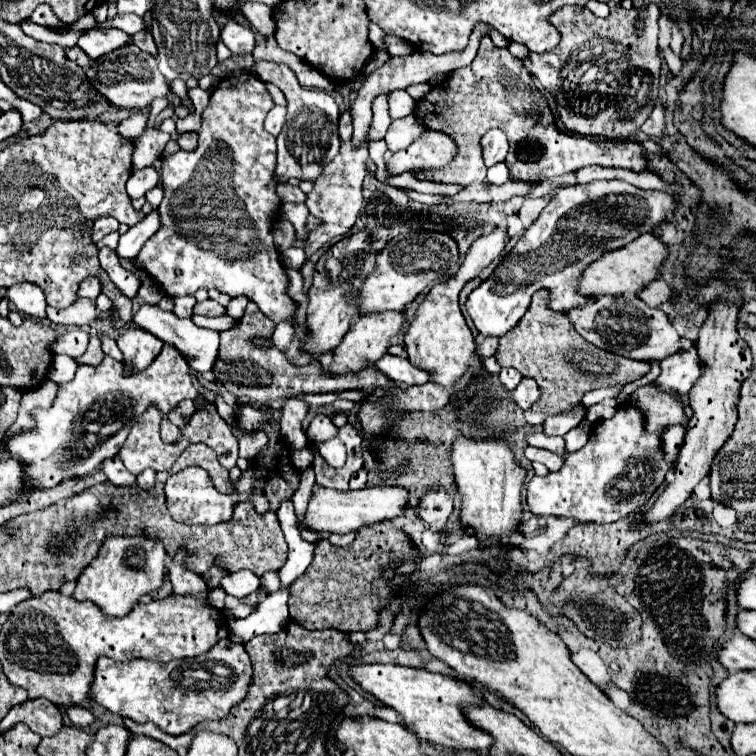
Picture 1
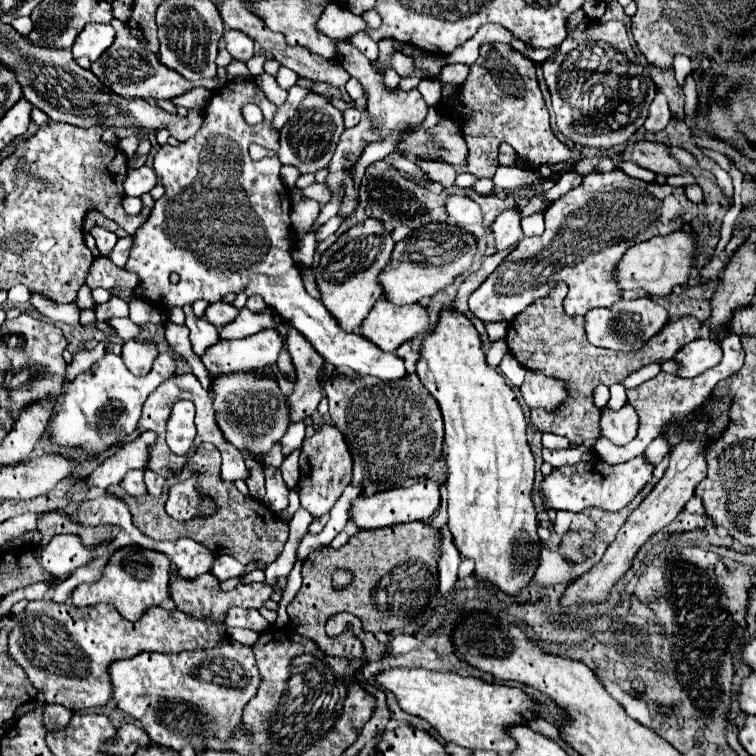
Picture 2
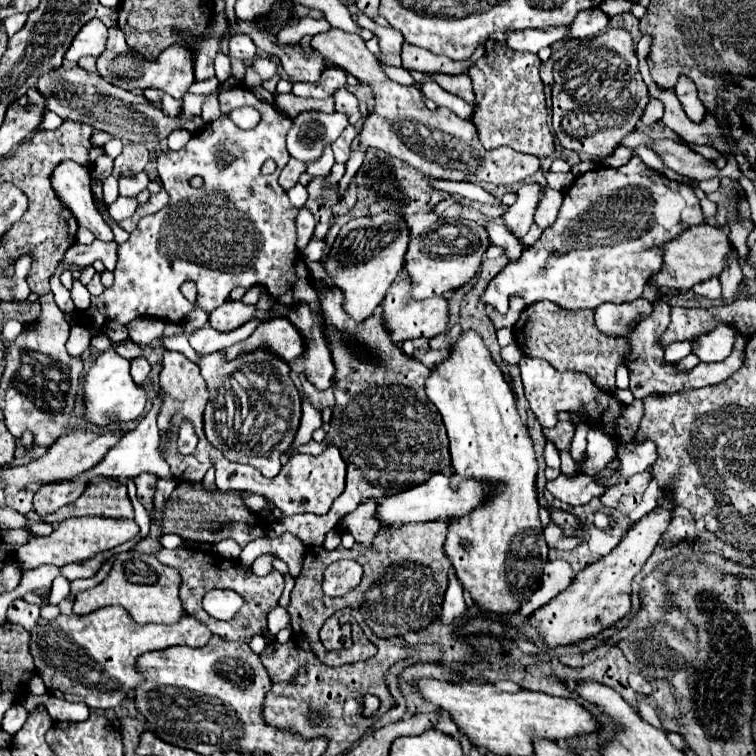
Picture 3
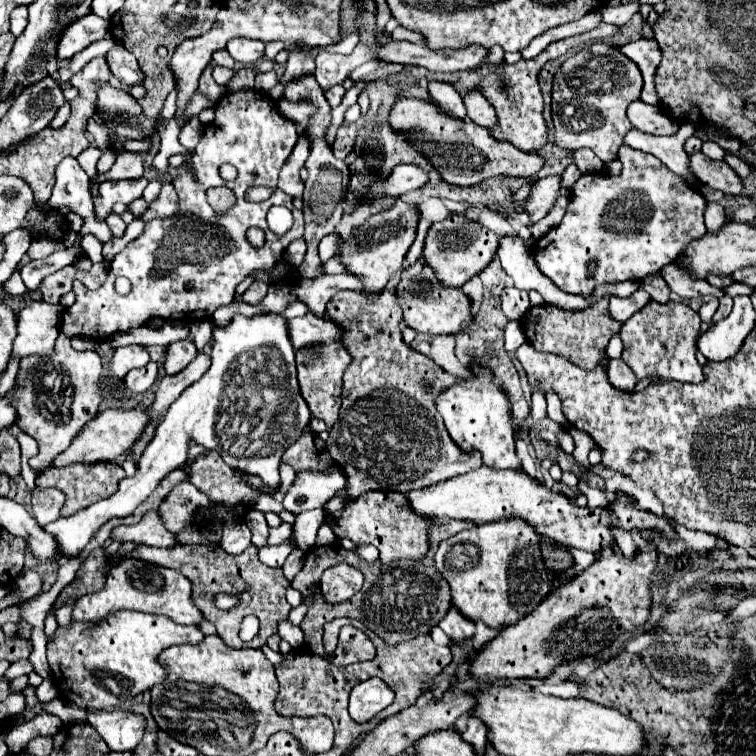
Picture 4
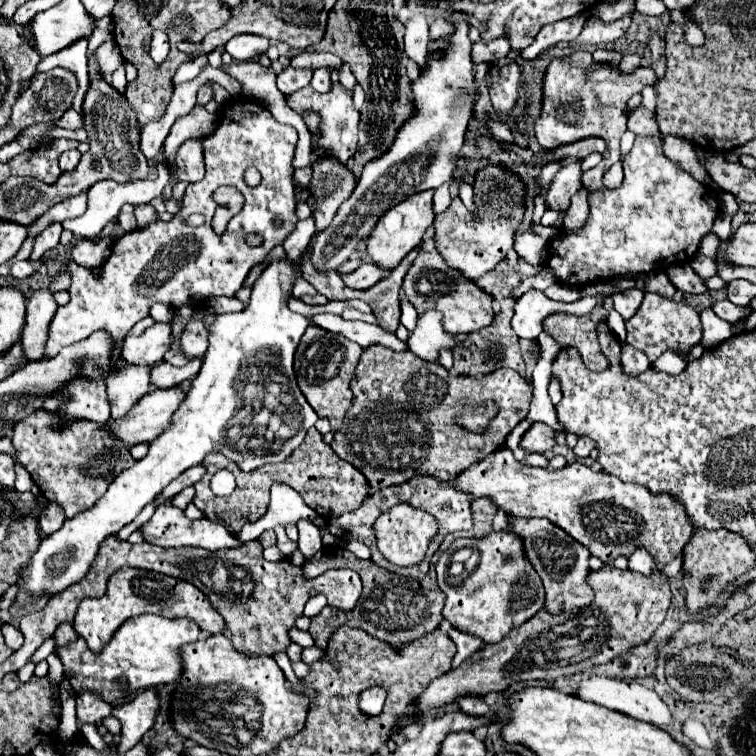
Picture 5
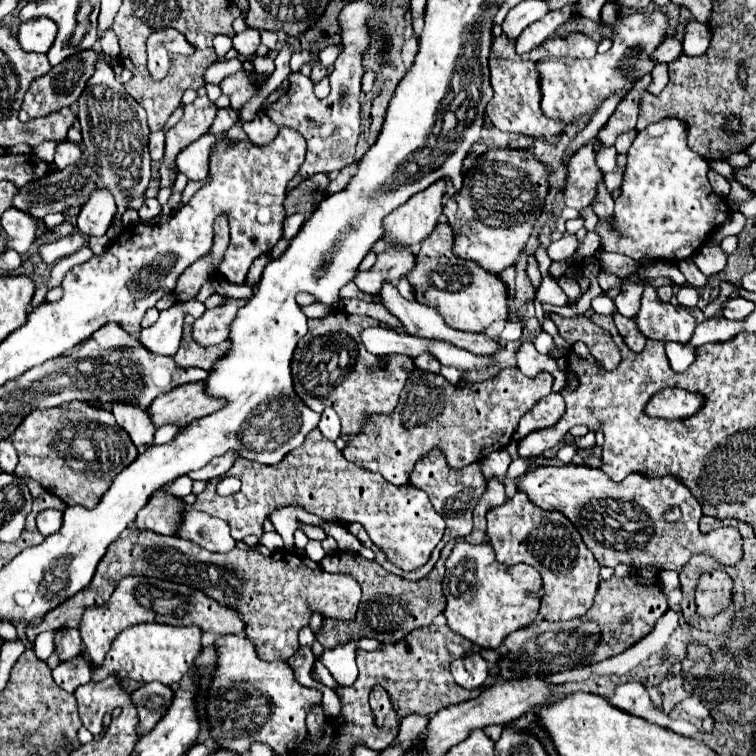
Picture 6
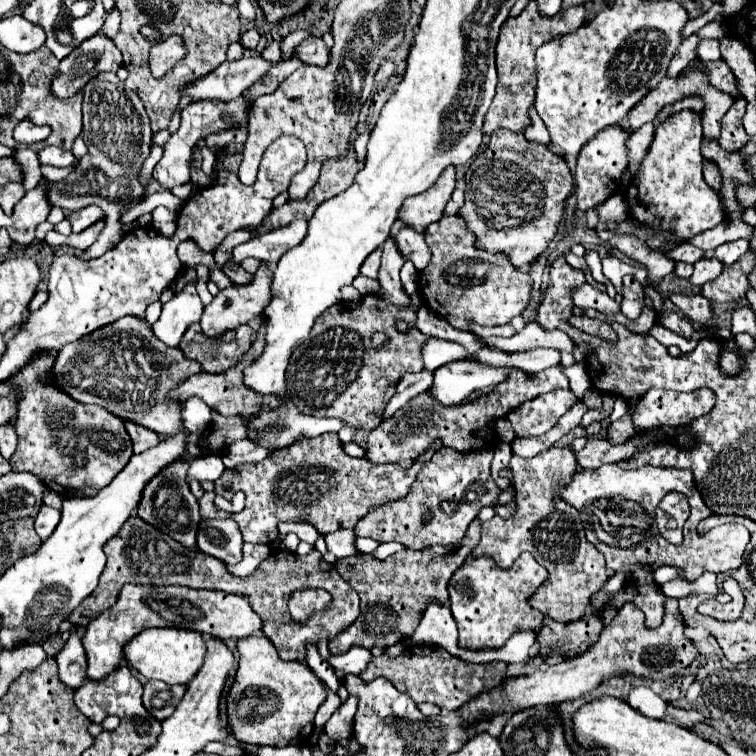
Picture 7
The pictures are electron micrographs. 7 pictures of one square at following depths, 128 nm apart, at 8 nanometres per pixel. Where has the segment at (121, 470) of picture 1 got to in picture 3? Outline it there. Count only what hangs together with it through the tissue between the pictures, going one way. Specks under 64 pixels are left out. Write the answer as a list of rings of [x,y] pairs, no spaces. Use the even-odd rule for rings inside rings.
[[[140,474],[134,478],[137,498],[144,506],[152,506],[152,490],[156,488],[158,480],[160,478],[156,474]]]

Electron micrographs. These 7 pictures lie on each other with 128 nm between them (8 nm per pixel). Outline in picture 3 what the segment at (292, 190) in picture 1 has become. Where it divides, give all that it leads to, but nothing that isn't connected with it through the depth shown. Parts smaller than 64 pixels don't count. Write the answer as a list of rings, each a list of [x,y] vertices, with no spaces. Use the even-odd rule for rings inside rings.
[[[334,164],[331,173],[328,176],[314,176],[310,180],[308,188],[308,200],[304,204],[306,210],[312,212],[314,220],[316,220],[316,230],[314,230],[314,238],[324,238],[330,230],[330,222],[334,218],[332,208],[340,202],[340,194],[338,194],[338,182],[345,173],[346,166]]]

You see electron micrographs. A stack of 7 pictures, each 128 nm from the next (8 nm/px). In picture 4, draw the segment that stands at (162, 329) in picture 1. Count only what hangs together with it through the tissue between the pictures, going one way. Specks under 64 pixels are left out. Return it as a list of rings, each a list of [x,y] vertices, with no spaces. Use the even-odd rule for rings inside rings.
[[[312,312],[302,318],[292,318],[290,332],[294,348],[302,348],[304,344],[314,342],[332,342],[346,338],[344,328],[340,328],[340,324],[336,324],[330,316],[318,316]]]

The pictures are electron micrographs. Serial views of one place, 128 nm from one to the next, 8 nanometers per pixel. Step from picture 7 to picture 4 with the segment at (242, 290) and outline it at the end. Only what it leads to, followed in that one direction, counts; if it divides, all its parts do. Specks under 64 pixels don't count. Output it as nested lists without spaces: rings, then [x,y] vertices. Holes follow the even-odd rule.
[[[192,338],[178,340],[178,342],[170,344],[170,350],[168,350],[166,362],[164,362],[166,374],[176,374],[182,368],[186,368],[190,364],[190,360],[196,358],[196,352],[198,352],[198,348],[196,348]]]

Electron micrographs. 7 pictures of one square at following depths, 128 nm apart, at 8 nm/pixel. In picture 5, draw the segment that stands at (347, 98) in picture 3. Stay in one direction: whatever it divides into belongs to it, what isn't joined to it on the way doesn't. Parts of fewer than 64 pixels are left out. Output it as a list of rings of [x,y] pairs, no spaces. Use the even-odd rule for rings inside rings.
[[[318,68],[318,70],[314,70],[314,76],[312,76],[310,86],[312,86],[316,92],[328,92],[328,88],[332,86],[332,84],[330,84],[330,70],[328,70],[328,68]]]

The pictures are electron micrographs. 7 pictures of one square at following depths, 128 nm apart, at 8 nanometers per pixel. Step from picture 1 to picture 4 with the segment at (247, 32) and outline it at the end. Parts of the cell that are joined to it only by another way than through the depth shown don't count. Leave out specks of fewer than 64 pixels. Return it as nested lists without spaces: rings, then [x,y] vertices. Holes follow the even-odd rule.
[[[232,38],[226,46],[226,50],[230,52],[230,56],[236,62],[242,64],[256,64],[264,58],[264,48],[266,44],[260,40],[248,40],[248,38]]]

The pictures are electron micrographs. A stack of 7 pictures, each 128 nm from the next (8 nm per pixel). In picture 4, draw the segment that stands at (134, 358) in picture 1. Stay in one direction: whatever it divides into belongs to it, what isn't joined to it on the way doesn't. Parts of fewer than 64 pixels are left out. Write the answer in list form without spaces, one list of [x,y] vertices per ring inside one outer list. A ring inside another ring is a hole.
[[[148,362],[144,368],[138,368],[138,370],[128,372],[128,374],[122,378],[122,384],[124,384],[128,390],[140,394],[140,392],[146,392],[146,390],[154,384],[156,376],[158,376],[158,364],[156,364],[156,362]]]

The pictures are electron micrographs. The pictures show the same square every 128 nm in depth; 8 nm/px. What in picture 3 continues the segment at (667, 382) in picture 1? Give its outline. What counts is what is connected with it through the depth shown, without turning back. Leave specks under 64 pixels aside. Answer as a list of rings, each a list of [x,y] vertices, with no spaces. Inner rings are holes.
[[[726,322],[716,324],[716,328],[708,334],[702,334],[696,342],[694,342],[694,354],[700,358],[700,362],[722,362],[730,356],[730,352],[734,350],[736,340],[742,334]]]

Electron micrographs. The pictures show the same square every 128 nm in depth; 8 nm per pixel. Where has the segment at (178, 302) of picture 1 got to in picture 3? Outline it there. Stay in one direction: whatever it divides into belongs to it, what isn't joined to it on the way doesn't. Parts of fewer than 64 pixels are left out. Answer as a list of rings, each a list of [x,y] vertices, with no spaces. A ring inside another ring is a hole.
[[[251,320],[248,324],[232,330],[232,332],[216,332],[214,328],[206,326],[194,334],[190,334],[190,346],[196,350],[198,356],[208,356],[212,352],[218,352],[222,348],[228,348],[232,344],[238,344],[242,340],[246,340],[262,322],[258,320]]]

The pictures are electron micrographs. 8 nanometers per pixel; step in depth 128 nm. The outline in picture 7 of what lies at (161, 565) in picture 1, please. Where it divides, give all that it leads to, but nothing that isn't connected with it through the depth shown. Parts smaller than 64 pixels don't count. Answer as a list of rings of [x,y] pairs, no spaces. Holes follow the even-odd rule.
[[[126,584],[118,596],[118,602],[98,618],[90,620],[86,628],[82,638],[82,646],[88,658],[86,678],[92,682],[104,680],[110,672],[124,664],[124,646],[136,636],[136,632],[160,626],[196,630],[222,640],[242,640],[246,636],[258,634],[262,630],[262,620],[252,610],[248,600],[236,594],[220,590],[192,590],[184,586]]]

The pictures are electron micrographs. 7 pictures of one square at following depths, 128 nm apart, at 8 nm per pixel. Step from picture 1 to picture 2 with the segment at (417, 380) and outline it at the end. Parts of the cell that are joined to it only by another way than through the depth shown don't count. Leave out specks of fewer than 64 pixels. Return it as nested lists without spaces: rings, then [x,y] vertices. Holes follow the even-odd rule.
[[[228,82],[210,98],[204,110],[204,124],[196,132],[196,136],[180,142],[178,146],[164,144],[158,148],[154,156],[154,172],[160,176],[160,184],[166,188],[166,192],[154,204],[148,220],[134,232],[134,244],[126,262],[126,270],[136,274],[140,280],[134,288],[134,296],[166,312],[174,306],[184,308],[188,304],[194,304],[196,300],[206,300],[208,304],[214,304],[220,302],[228,292],[244,292],[248,296],[258,294],[286,322],[290,322],[300,334],[304,334],[312,342],[312,346],[326,358],[326,362],[334,364],[338,370],[368,374],[380,380],[398,380],[400,376],[406,376],[402,358],[382,352],[376,344],[360,334],[342,330],[334,316],[326,312],[324,304],[304,290],[300,270],[292,258],[294,240],[290,238],[290,192],[280,180],[282,164],[280,158],[274,154],[280,150],[280,132],[272,126],[276,110],[278,106],[272,104],[254,84]],[[248,102],[258,104],[264,114],[264,120],[256,126],[248,126],[242,120],[240,108]],[[252,142],[270,148],[272,154],[262,160],[252,160],[248,154],[248,146]],[[172,272],[180,276],[178,284],[170,284],[168,276]]]

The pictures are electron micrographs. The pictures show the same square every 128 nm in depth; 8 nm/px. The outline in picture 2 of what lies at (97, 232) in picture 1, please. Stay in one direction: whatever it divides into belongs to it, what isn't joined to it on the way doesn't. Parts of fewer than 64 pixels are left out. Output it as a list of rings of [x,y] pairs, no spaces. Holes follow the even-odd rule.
[[[90,210],[88,214],[86,214],[86,220],[84,220],[84,232],[88,232],[92,226],[102,226],[102,228],[106,228],[106,230],[110,230],[110,232],[116,232],[118,230],[118,224],[114,222],[114,220],[108,220],[102,212],[98,212],[98,210]]]

